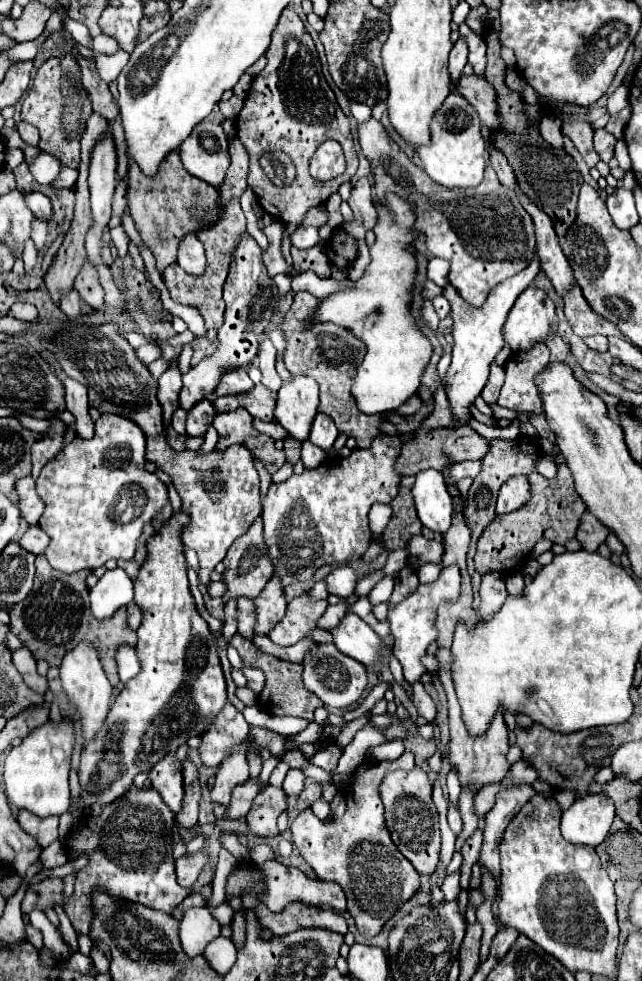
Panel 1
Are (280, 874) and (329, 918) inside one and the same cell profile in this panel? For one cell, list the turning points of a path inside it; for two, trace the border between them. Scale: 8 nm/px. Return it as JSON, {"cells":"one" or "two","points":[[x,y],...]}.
{"cells":"two","points":[[260,901],[275,912],[284,910],[288,903],[293,902],[301,902],[308,906],[321,906]]}

